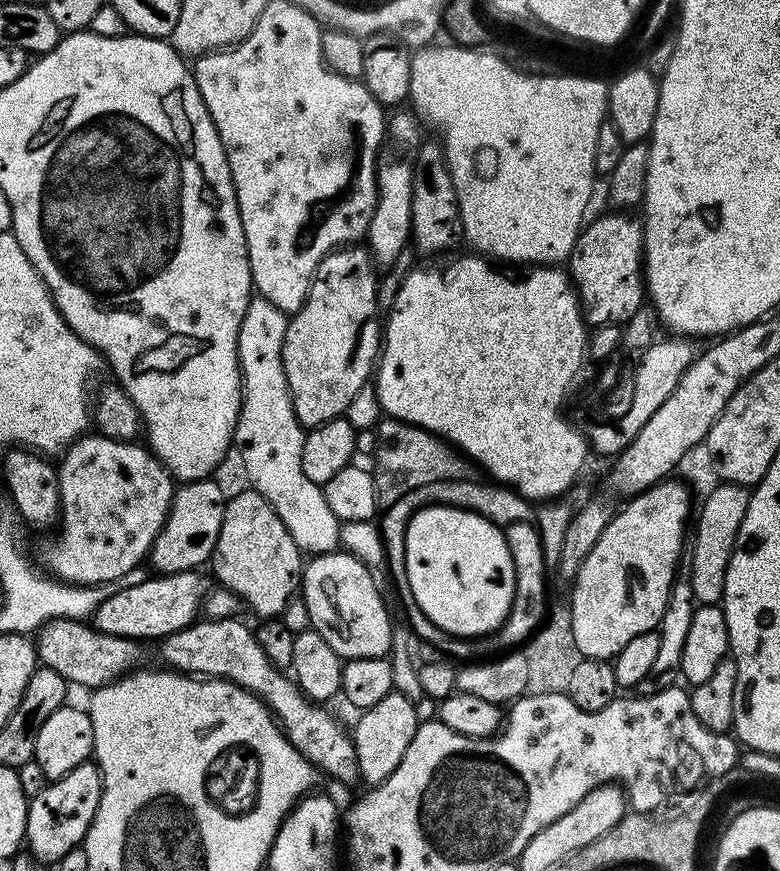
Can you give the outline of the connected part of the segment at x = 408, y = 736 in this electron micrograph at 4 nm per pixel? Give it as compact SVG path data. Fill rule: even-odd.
M393 690L382 698L382 702L363 709L359 716L360 721L356 729L351 729L350 735L356 747L360 780L368 783L368 786L375 786L386 782L386 778L398 770L398 762L402 762L402 754L406 754L406 746L410 746L416 733L416 708L399 690Z

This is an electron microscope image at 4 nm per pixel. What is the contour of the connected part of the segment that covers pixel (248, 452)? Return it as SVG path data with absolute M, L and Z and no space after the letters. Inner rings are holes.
M254 296L248 303L239 328L239 364L241 375L241 405L238 422L235 424L233 443L240 454L249 487L271 504L271 508L281 518L289 530L295 544L303 553L320 555L335 551L340 545L342 522L326 502L323 487L307 478L302 469L302 446L305 429L293 412L292 396L286 382L285 366L282 362L282 346L288 329L287 315L261 296Z

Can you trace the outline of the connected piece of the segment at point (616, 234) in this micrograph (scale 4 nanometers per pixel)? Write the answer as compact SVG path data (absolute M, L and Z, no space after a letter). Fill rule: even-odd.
M624 210L585 223L570 257L570 275L580 300L585 325L628 323L646 304L646 285L642 271L644 226Z

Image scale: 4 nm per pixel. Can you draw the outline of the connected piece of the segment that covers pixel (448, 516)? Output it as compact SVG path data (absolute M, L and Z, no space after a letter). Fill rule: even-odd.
M434 504L420 508L412 515L406 530L406 578L410 597L418 602L422 614L426 614L434 626L446 630L449 636L491 636L500 629L514 602L514 562L510 558L503 531L477 512L468 512L465 508Z

